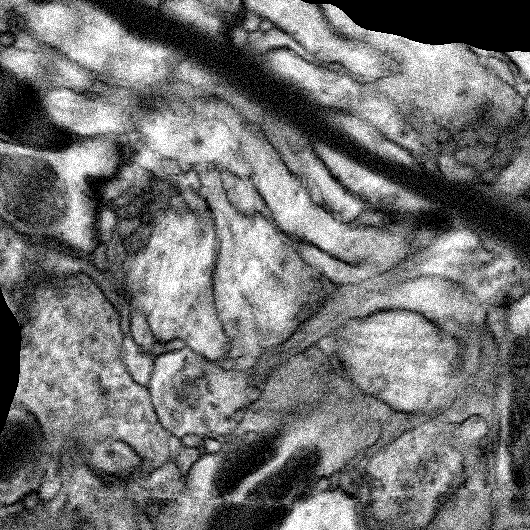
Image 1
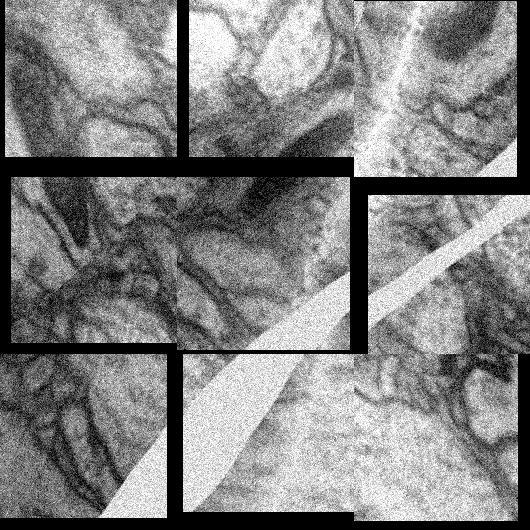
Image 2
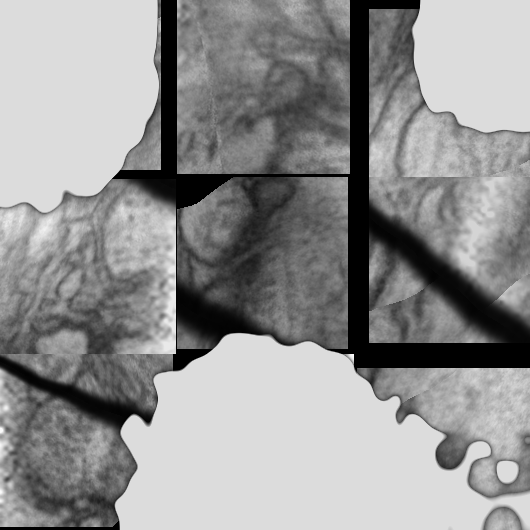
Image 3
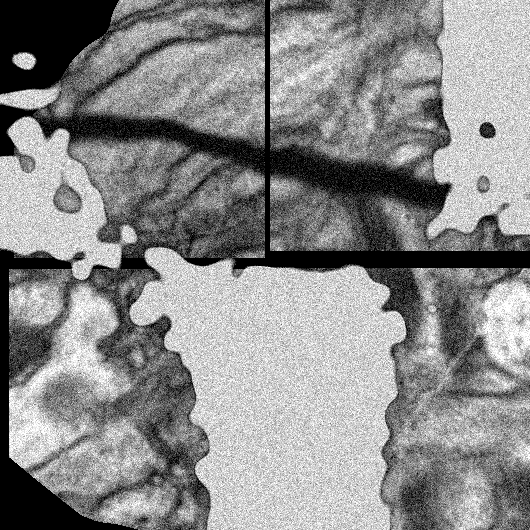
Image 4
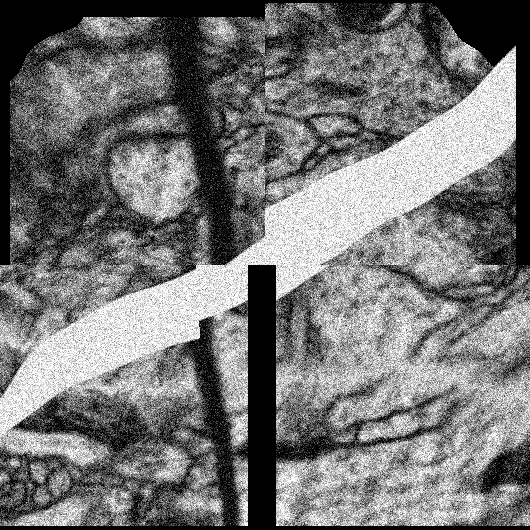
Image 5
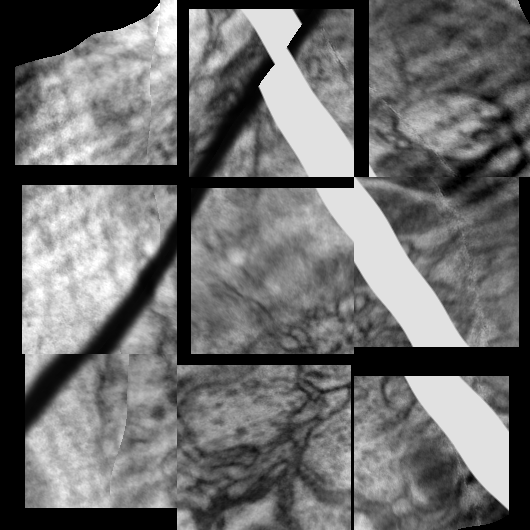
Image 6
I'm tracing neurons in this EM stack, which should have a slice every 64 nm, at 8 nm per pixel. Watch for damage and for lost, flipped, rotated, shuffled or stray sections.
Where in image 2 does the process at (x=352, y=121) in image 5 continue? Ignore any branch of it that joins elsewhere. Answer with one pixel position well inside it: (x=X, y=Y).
(x=450, y=221)

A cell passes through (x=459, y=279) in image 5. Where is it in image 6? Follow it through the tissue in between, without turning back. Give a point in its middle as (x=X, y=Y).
(x=247, y=411)

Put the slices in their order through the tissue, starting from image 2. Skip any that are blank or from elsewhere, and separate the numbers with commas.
2, 4, 3, 6, 1, 5

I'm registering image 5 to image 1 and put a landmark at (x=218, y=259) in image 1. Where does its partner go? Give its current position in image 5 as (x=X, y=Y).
(x=420, y=290)

